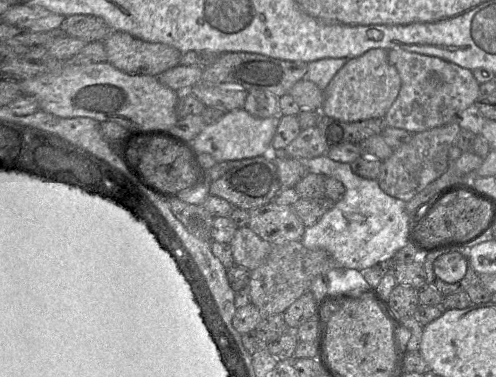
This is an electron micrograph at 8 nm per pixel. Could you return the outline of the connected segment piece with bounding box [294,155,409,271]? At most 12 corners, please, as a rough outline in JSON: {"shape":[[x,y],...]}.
{"shape":[[326,155],[297,159],[344,197],[305,228],[306,249],[362,271],[407,245],[406,202]]}

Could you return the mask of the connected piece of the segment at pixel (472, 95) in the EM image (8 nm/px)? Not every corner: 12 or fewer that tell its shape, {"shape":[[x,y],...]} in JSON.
{"shape":[[401,48],[385,127],[417,133],[476,103],[472,71]]}

